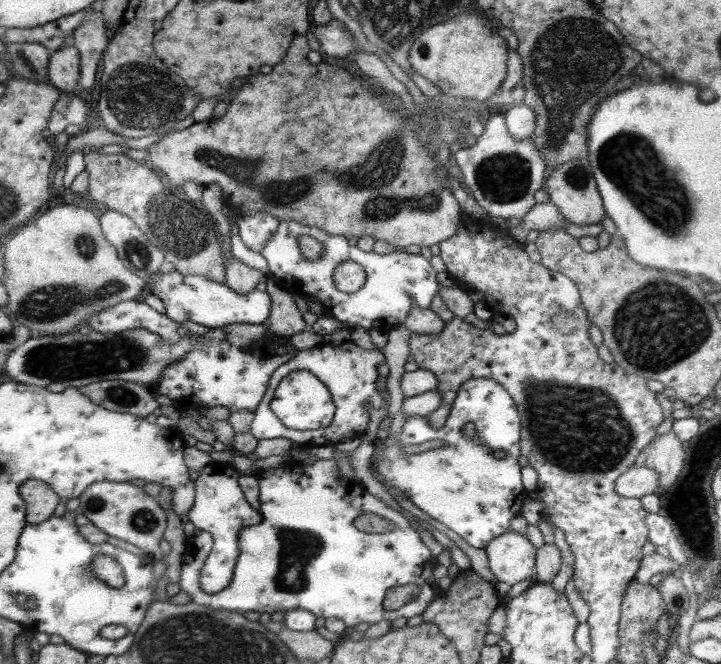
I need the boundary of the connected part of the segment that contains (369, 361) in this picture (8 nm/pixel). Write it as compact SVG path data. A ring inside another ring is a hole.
M352 340L341 345L323 342L319 346L299 350L289 362L282 364L282 367L272 373L264 397L254 410L254 418L249 433L258 440L286 438L286 440L292 440L292 443L296 442L300 446L309 447L328 444L334 446L335 442L342 440L348 443L358 440L364 435L365 428L370 421L368 406L379 410L386 407L386 396L378 390L376 385L376 381L380 378L378 367L386 362L387 359L381 349L366 350L356 345ZM296 370L306 370L314 374L331 392L336 410L332 422L328 426L318 428L318 430L294 430L282 424L282 421L272 412L270 401L274 397L276 388L287 374Z

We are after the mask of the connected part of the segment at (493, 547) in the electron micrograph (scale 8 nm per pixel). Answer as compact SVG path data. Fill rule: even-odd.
M514 530L490 540L484 551L488 555L490 572L498 582L519 584L535 574L537 548Z

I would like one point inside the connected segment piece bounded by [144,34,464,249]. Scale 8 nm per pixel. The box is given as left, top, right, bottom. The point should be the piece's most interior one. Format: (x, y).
(351, 168)

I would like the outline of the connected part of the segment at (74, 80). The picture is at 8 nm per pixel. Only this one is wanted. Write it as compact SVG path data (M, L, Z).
M75 46L62 47L51 53L48 65L49 83L61 92L79 91L80 55Z

